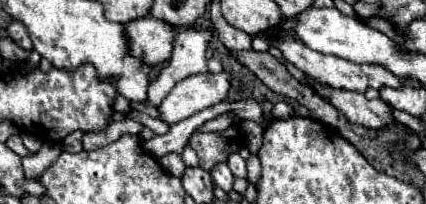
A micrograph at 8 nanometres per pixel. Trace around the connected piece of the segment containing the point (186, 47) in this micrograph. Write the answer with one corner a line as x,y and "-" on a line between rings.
196,27
180,29
180,33
176,35
176,43
168,67
164,67
148,87
146,105
158,107
178,81
196,73
206,73
208,69
206,69
204,53
210,41
212,41
210,29
196,29

